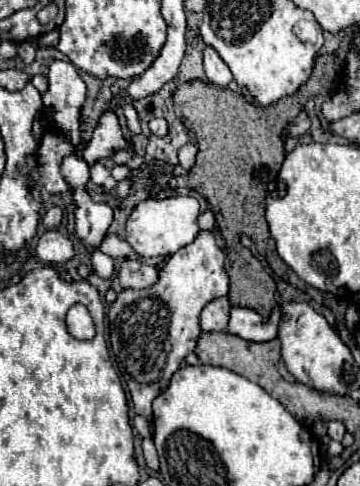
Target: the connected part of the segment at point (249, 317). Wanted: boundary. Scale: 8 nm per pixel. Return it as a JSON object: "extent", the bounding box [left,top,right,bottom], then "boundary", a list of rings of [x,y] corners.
{"extent":[228,305,281,342],"boundary":[[[280,305],[273,308],[270,318],[262,318],[256,310],[250,308],[232,308],[228,332],[250,342],[268,342],[276,338],[281,318]]]}

